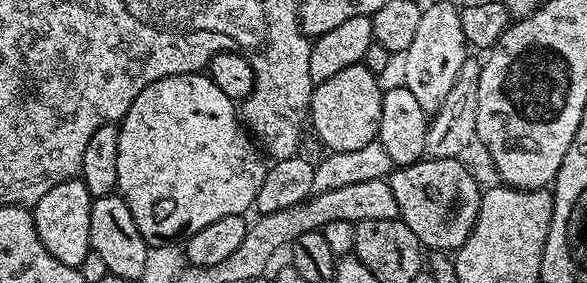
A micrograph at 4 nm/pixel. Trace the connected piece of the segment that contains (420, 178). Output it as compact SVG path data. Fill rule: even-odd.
M425 157L408 167L396 167L387 181L398 200L400 220L410 225L410 233L418 237L421 248L429 252L455 253L468 238L476 224L482 187L460 164L459 158Z

